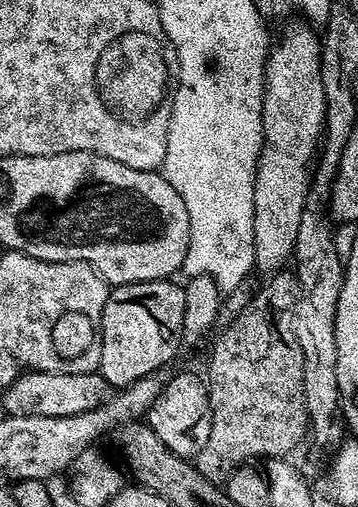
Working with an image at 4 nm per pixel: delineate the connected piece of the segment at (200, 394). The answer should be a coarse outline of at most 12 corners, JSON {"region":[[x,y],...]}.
{"region":[[177,373],[147,423],[186,459],[211,435],[209,386]]}

